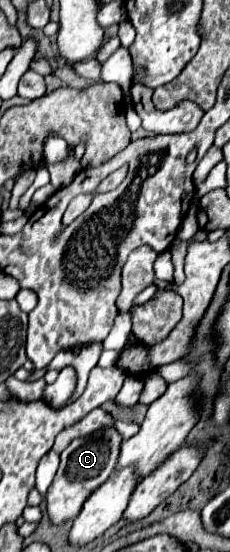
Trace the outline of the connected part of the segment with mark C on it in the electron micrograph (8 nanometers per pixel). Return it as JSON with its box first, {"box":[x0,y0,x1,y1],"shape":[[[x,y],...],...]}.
{"box":[45,428,121,522],"shape":[[[107,428],[107,430],[99,430],[93,436],[73,440],[61,452],[59,470],[45,496],[47,514],[49,514],[51,522],[67,522],[79,514],[79,510],[81,510],[83,502],[89,498],[89,494],[95,488],[99,488],[113,474],[113,468],[115,468],[115,462],[119,456],[119,446],[121,446],[121,434],[113,428]]]}

